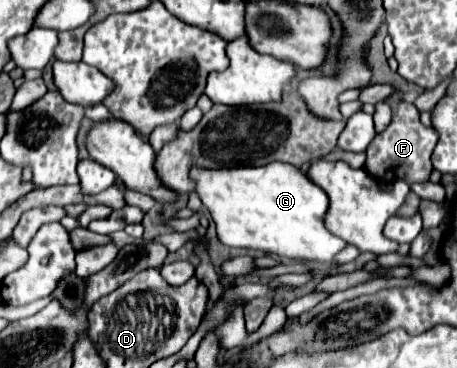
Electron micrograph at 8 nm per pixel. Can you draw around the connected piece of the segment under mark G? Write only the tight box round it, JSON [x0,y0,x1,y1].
[192,162,346,264]

